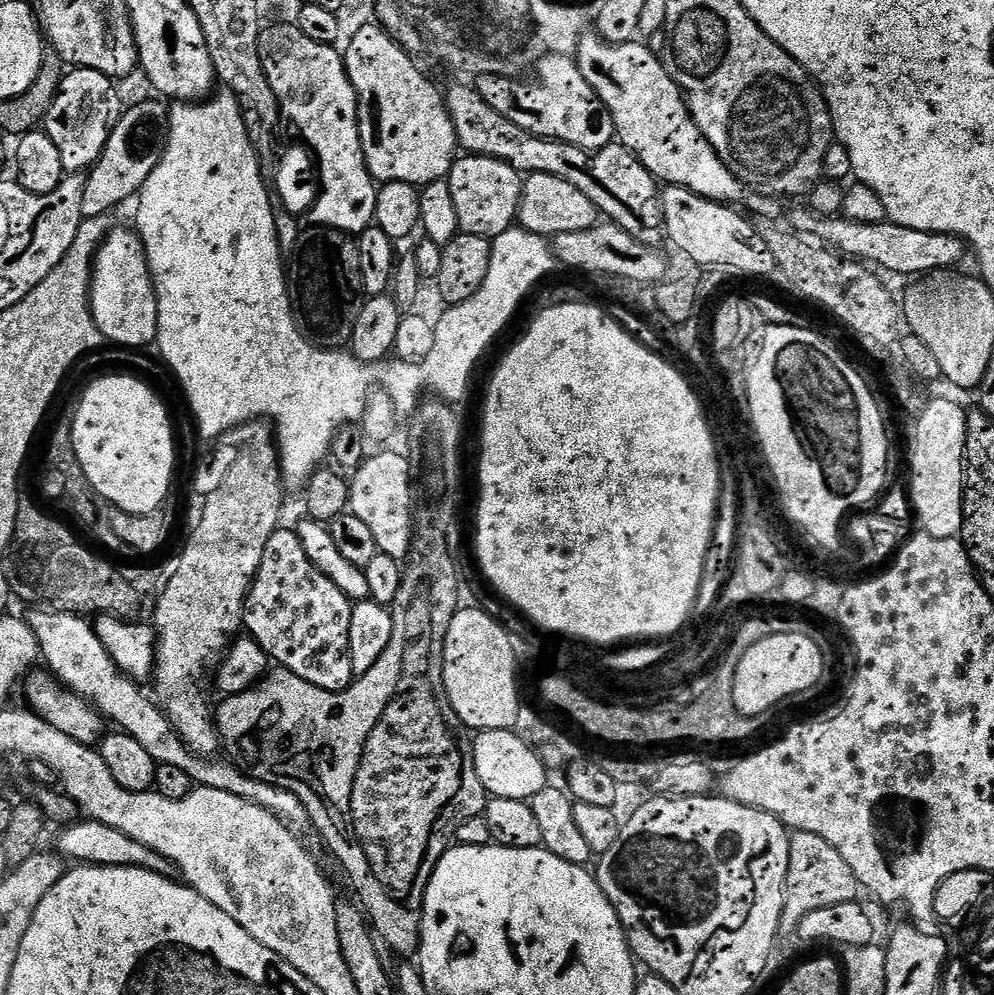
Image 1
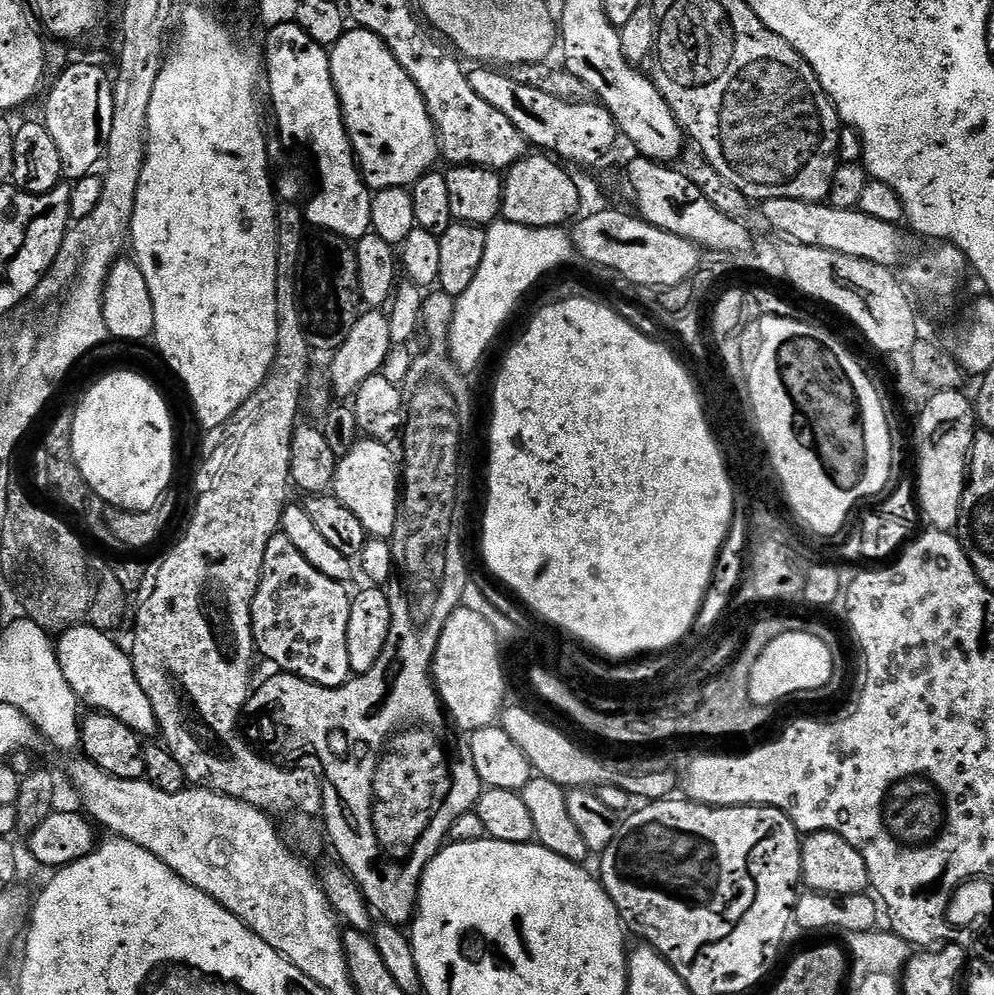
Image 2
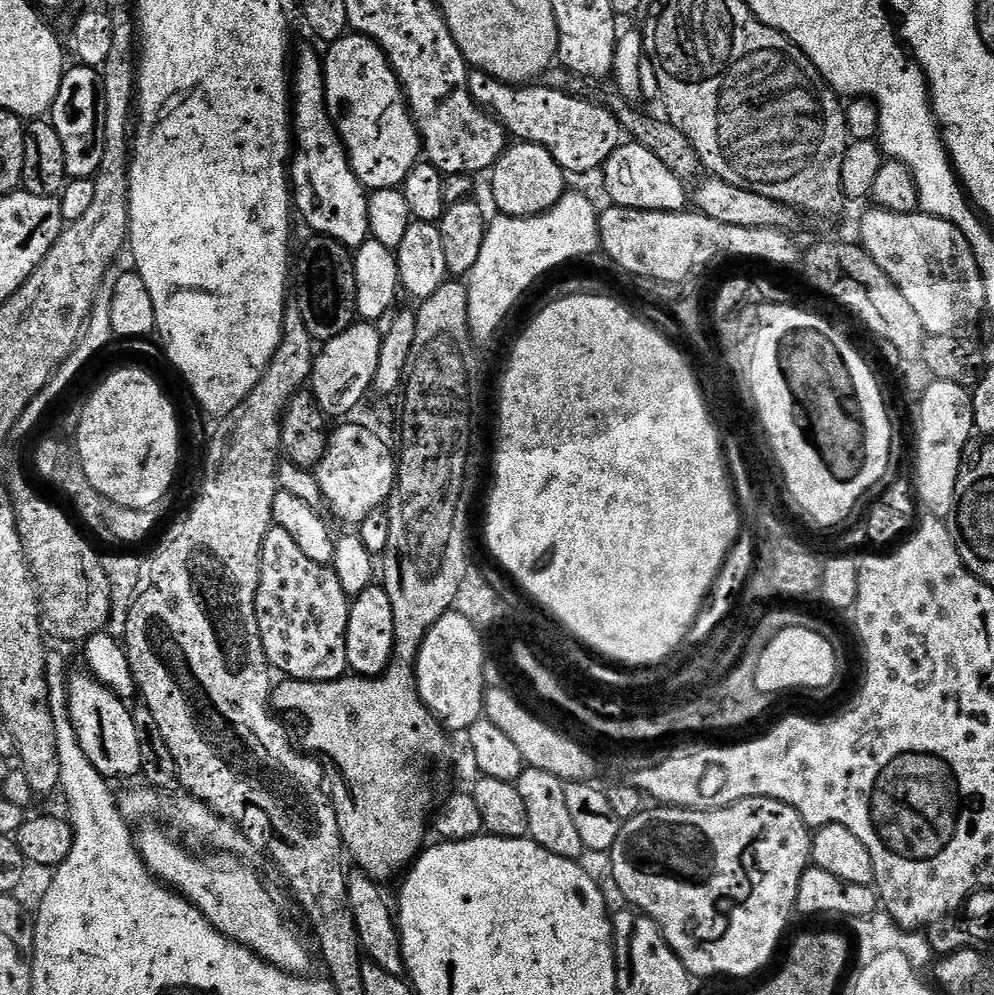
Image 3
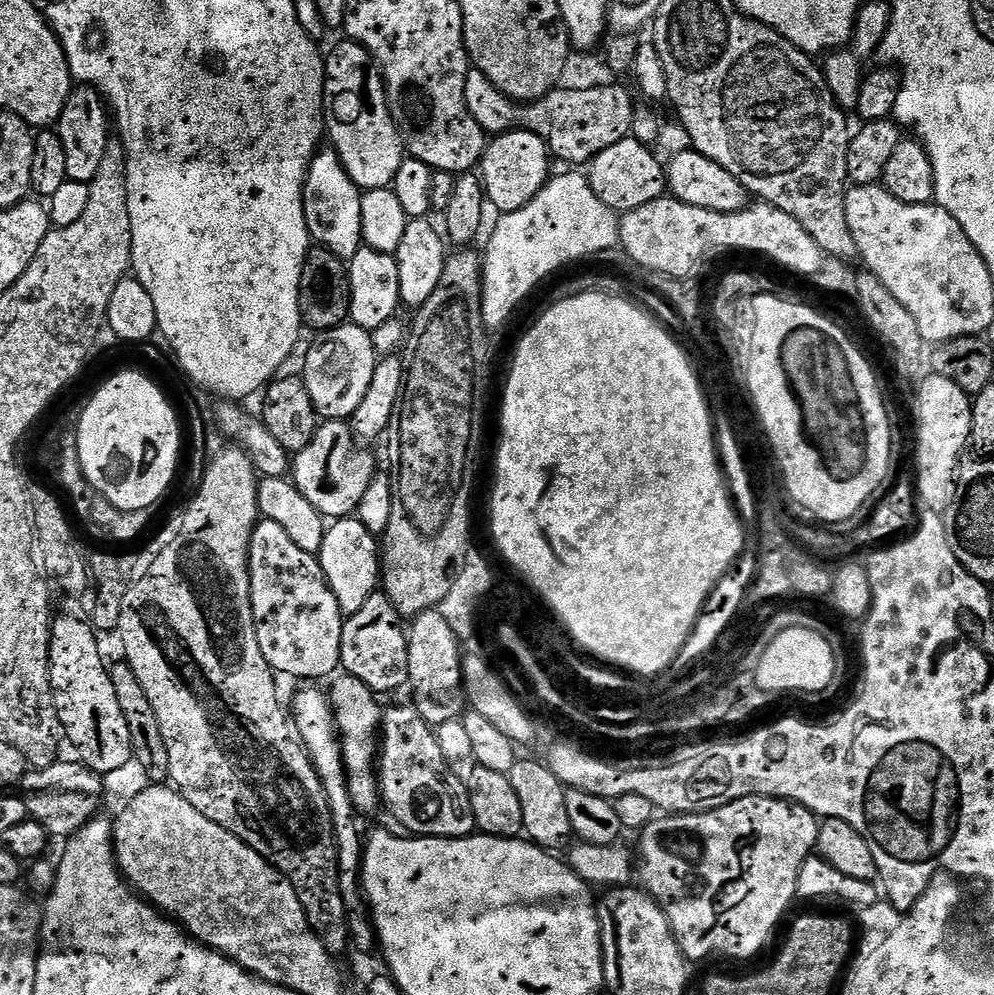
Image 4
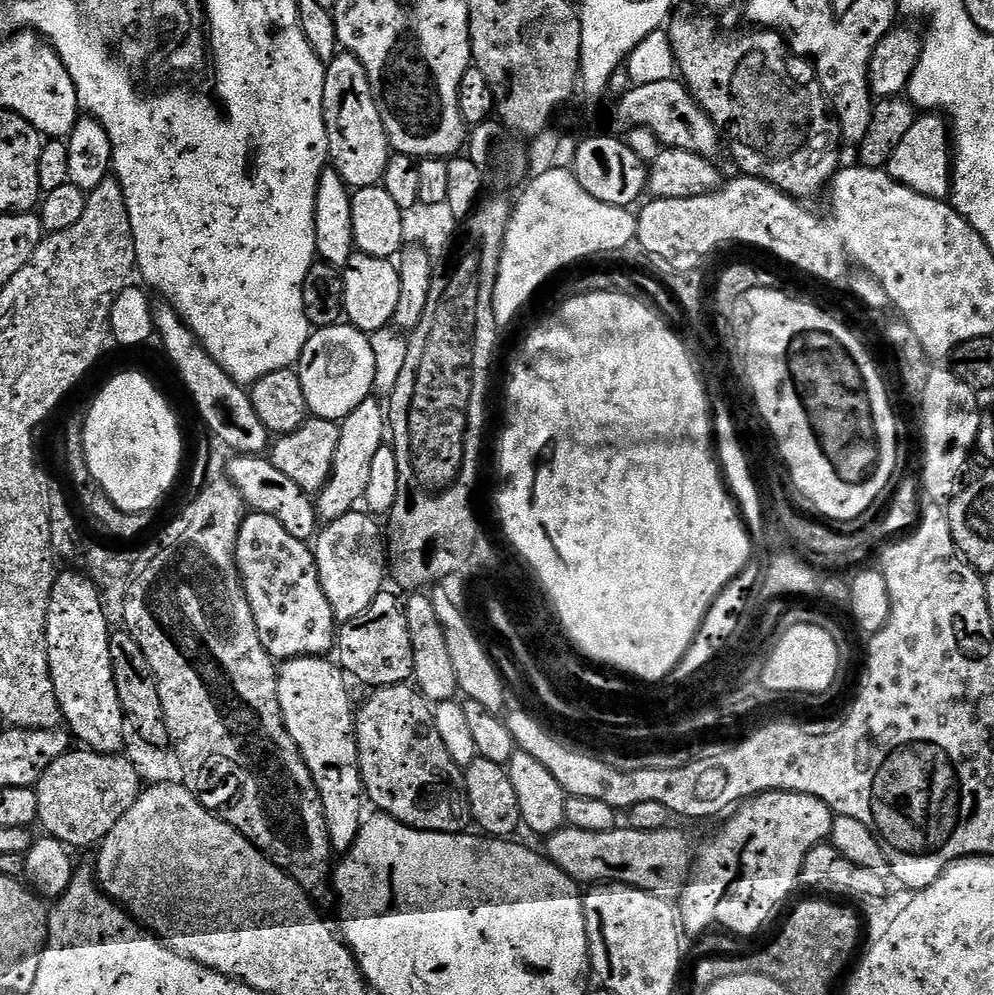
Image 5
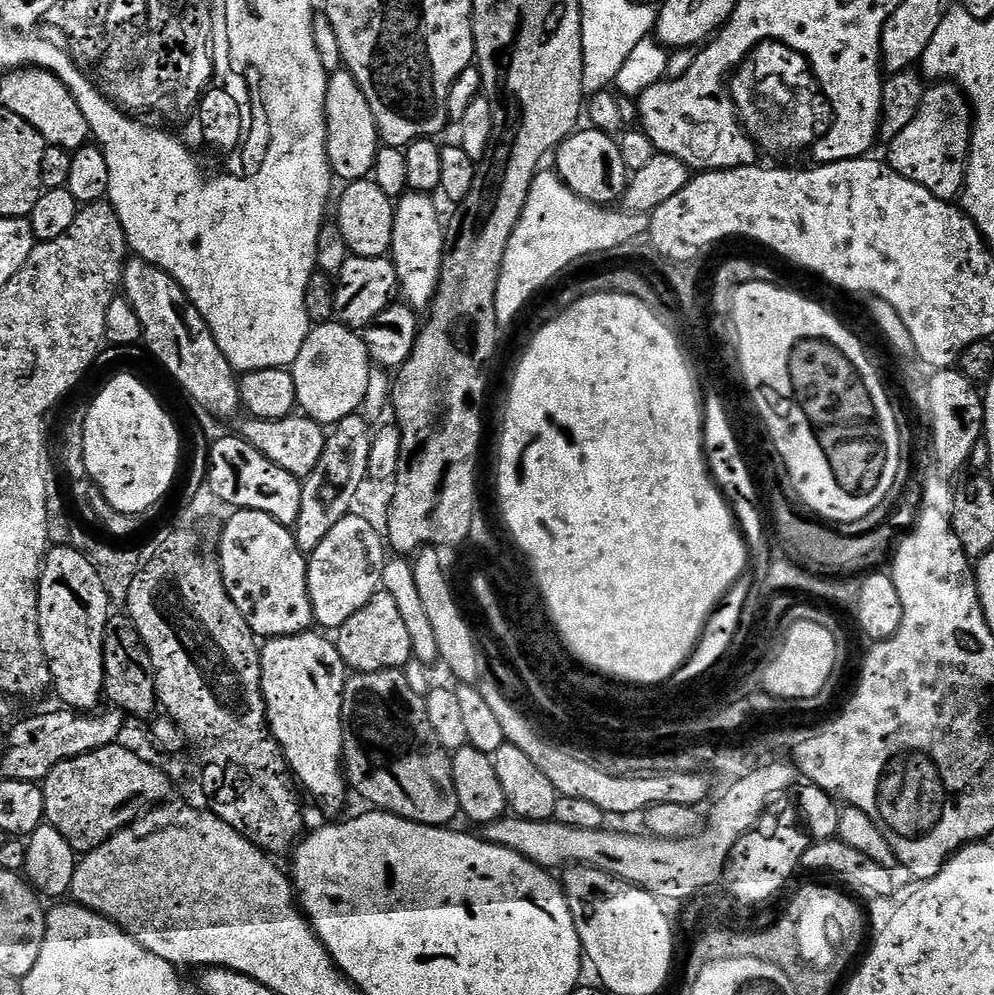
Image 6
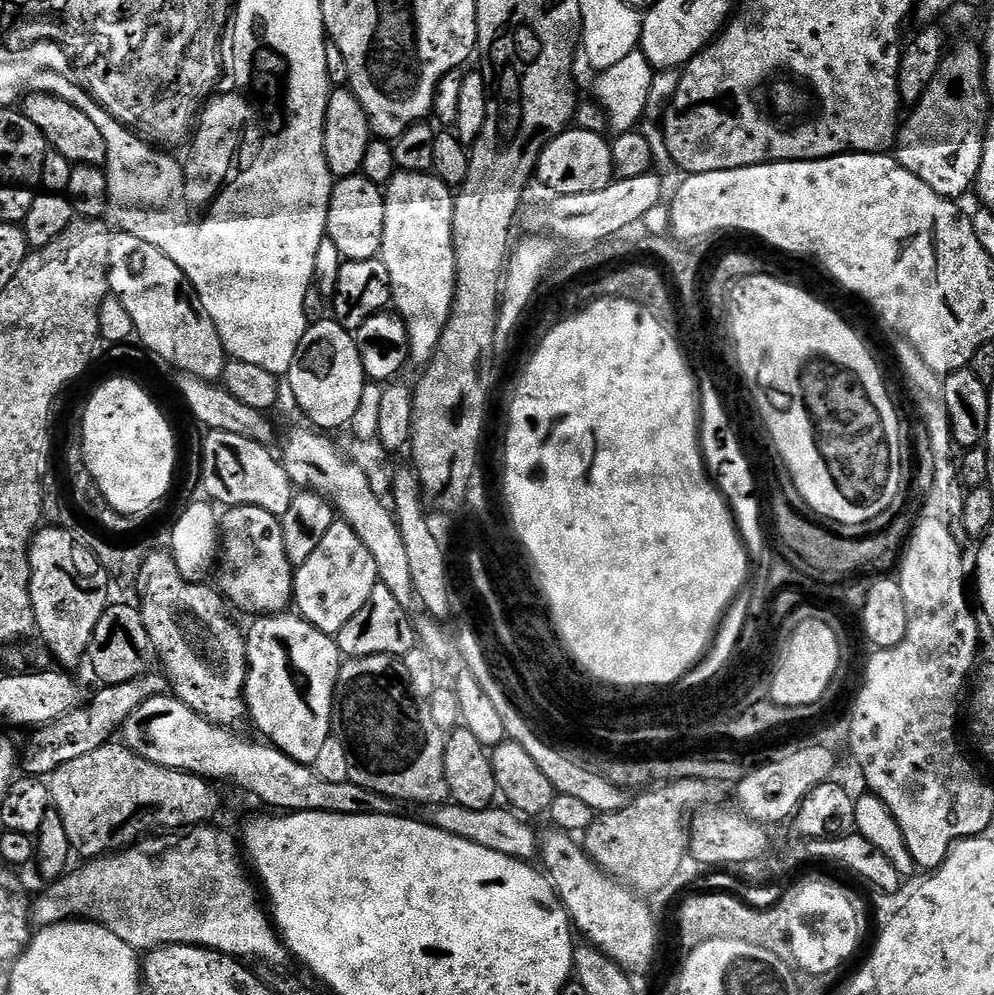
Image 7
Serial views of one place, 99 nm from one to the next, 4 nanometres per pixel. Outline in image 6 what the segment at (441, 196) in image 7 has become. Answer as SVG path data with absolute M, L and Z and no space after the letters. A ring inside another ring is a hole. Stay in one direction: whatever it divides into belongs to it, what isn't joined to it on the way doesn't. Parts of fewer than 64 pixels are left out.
M405 194L395 205L390 259L400 279L403 299L418 314L427 313L432 307L446 247L446 228L443 223L440 225L440 216L436 213L436 204L432 200L435 199L428 194Z

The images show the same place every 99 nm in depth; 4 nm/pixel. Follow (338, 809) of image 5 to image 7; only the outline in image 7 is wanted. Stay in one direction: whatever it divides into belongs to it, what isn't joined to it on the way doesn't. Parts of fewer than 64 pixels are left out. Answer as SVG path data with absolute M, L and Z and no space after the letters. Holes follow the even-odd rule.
M291 611L279 612L277 616L262 616L253 619L251 623L252 629L247 629L246 632L248 677L244 687L248 716L264 735L261 737L273 748L282 750L290 758L294 758L294 762L315 765L315 760L323 754L324 747L328 744L328 736L333 735L332 703L342 663L340 648L333 637Z

